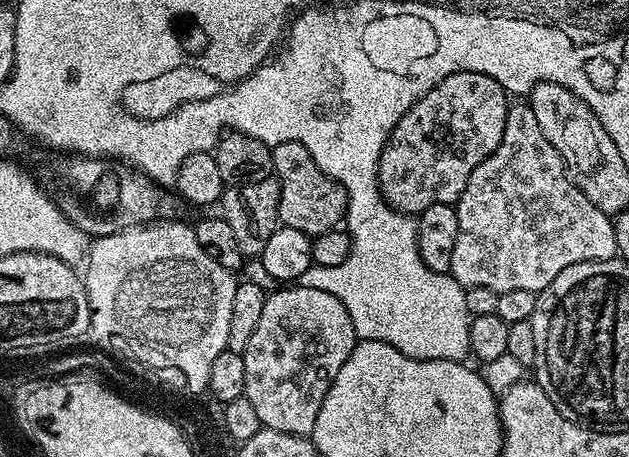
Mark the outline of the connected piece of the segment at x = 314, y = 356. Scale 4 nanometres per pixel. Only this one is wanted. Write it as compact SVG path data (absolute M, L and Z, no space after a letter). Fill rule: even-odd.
M283 285L278 289L268 294L257 329L243 350L243 393L264 427L307 437L317 422L317 413L321 413L321 401L325 401L333 377L353 353L357 336L349 309L333 293L302 285Z

